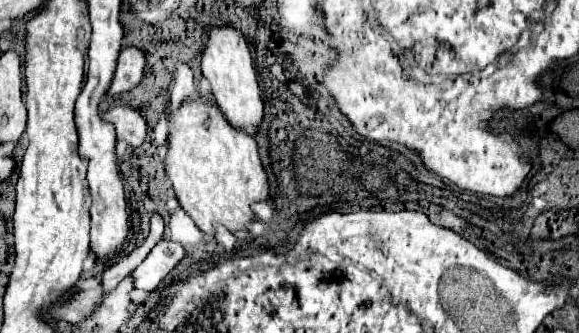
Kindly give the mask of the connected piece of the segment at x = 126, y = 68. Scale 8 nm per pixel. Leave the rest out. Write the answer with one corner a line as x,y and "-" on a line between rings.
126,47
120,51
110,95
126,93
142,83
146,73
146,53
136,47

